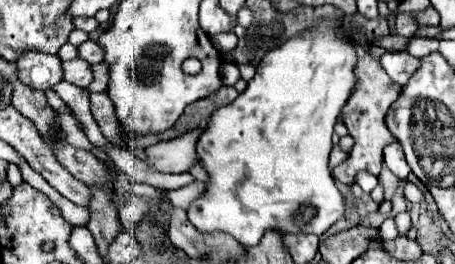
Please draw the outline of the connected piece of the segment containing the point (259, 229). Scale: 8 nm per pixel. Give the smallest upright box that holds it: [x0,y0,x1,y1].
[187,22,357,246]

